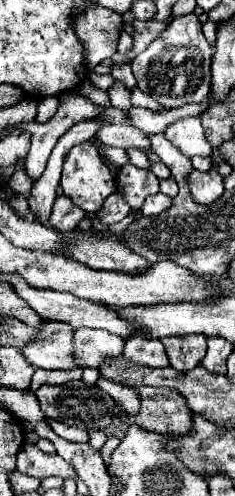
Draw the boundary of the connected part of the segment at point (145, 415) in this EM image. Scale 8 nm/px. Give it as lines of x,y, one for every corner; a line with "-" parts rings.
139,387
141,409
135,417
127,417
121,411
125,423
141,425
149,431
167,435
191,435
193,415
185,403
185,397
171,387

